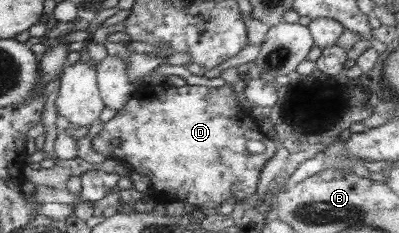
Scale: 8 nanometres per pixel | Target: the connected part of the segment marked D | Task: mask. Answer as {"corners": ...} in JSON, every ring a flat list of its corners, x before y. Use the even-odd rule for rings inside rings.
{"corners":[[161,82,155,85,148,84,139,89,134,98,131,98,129,102,115,114,115,116,104,123,104,127,100,130,92,139,92,148,99,154,104,155,107,159,117,158,120,162,127,164,132,170,147,176,151,179,152,194,157,200,164,205,169,205,171,202,185,202,185,204,194,204,209,211,221,206,223,202,234,198,235,202,243,200,244,198,255,198,257,194,257,184,259,184,259,176,261,176,261,170,277,152,277,146,273,140,269,140,269,137,261,131,261,122,257,119,254,111,246,110,239,106,240,100,237,100,239,92,235,92,229,85,224,85,220,88,207,88,207,86,183,86,175,87,171,86,169,82],[249,140,257,140,262,142,265,146,264,151,260,154,254,154,247,148]]}

